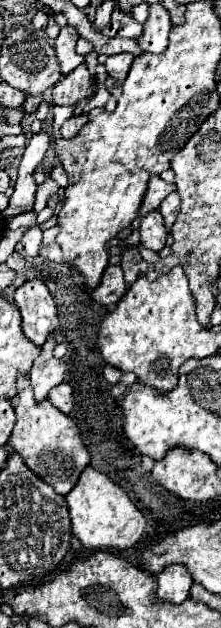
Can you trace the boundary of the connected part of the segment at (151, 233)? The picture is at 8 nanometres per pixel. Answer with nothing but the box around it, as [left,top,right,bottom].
[140,211,166,251]

